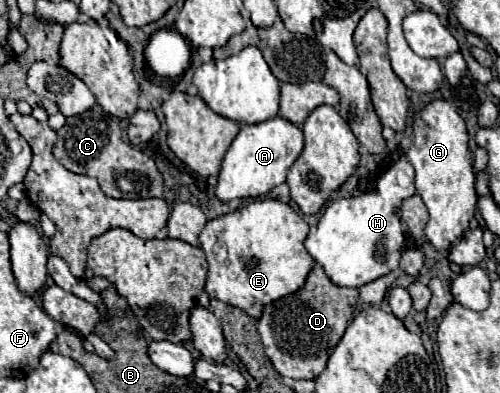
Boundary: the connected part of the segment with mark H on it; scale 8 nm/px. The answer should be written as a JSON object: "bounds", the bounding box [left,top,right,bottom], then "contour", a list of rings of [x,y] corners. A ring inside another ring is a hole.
{"bounds":[305,158,417,288],"contour":[[[407,158],[397,160],[383,176],[379,176],[375,190],[333,200],[313,234],[307,236],[305,248],[323,266],[327,276],[337,286],[359,288],[389,272],[399,270],[399,260],[405,244],[405,230],[401,222],[401,206],[407,198],[417,194],[415,170]]]}

